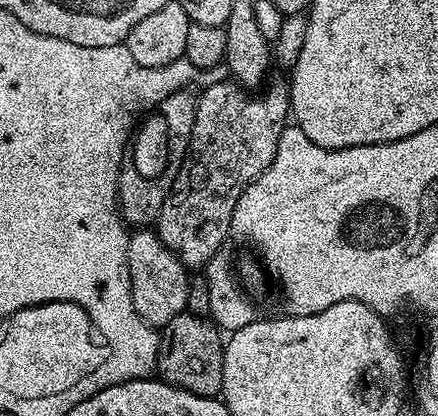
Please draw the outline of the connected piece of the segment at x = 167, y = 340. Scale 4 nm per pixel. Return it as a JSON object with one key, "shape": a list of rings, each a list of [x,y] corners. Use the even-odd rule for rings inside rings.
{"shape":[[[185,311],[174,315],[174,319],[170,319],[170,323],[166,323],[159,330],[159,335],[160,350],[156,364],[159,380],[203,397],[219,398],[223,394],[222,363],[225,338],[215,321],[198,313]]]}

